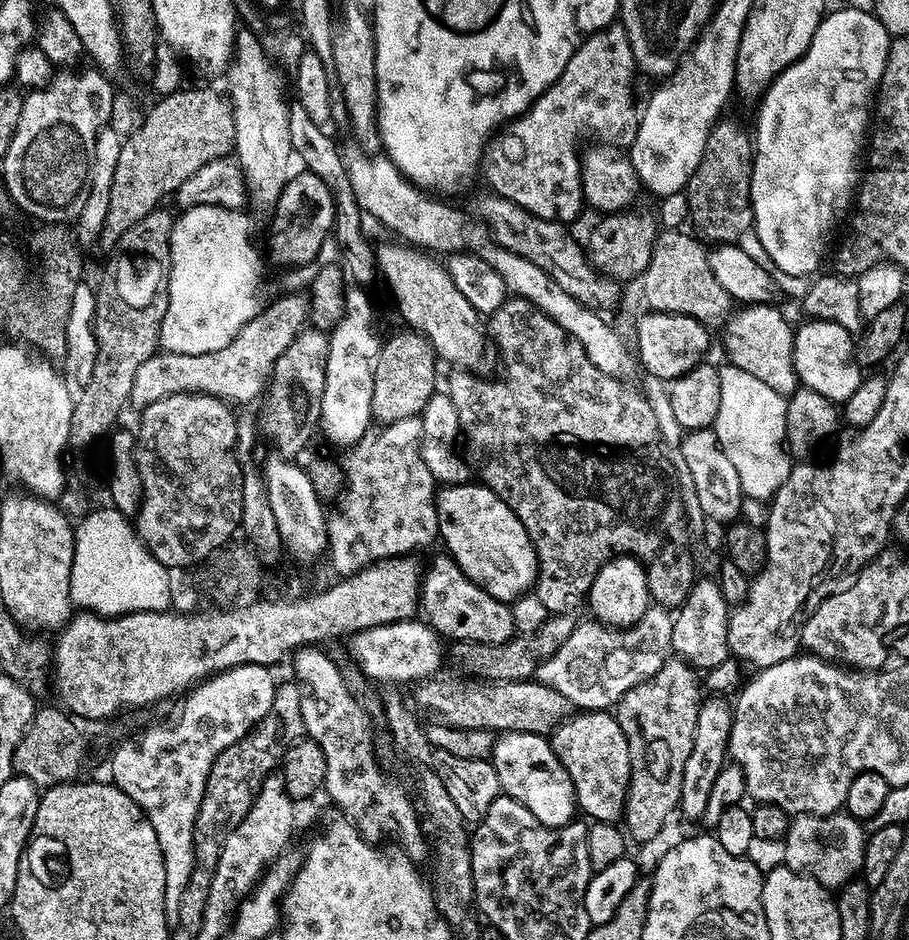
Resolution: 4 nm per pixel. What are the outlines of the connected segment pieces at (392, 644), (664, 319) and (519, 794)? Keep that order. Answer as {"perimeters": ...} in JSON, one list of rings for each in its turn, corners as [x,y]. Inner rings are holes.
{"perimeters":[[[[420,618],[379,624],[355,633],[351,637],[352,656],[356,664],[372,680],[390,680],[391,685],[411,685],[437,675],[444,660],[444,644],[439,632]],[[444,643],[444,644],[443,644]],[[412,680],[412,681],[411,681]]],[[[645,311],[645,316],[636,324],[634,352],[638,364],[649,376],[671,382],[682,374],[694,370],[705,359],[708,352],[709,329],[694,318],[669,312]]],[[[525,732],[497,735],[490,762],[498,774],[501,793],[522,802],[522,806],[526,806],[538,822],[551,828],[572,823],[578,812],[574,782],[570,782],[570,774],[566,774],[562,762],[558,762],[551,743],[545,737]]]]}

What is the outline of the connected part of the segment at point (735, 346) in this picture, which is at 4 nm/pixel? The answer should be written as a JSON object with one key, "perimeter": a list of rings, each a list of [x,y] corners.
{"perimeter":[[[750,304],[733,311],[723,325],[723,332],[727,359],[734,366],[746,370],[746,374],[754,374],[754,378],[759,378],[780,396],[787,398],[796,391],[800,383],[793,365],[795,329],[775,305]]]}

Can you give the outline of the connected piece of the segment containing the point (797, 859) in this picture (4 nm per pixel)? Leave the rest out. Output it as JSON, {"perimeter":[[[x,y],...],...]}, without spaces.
{"perimeter":[[[846,812],[832,813],[829,816],[797,813],[791,817],[782,841],[782,862],[792,870],[807,872],[825,888],[838,890],[861,873],[866,842],[863,825]]]}

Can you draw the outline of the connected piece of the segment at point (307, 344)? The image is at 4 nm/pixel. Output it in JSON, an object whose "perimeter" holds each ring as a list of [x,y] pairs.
{"perimeter":[[[313,326],[305,327],[302,332],[297,334],[294,338],[294,342],[290,343],[290,346],[286,347],[286,352],[278,358],[277,364],[274,366],[273,374],[271,380],[268,381],[268,386],[266,391],[262,396],[262,403],[264,402],[264,424],[262,420],[262,428],[268,431],[268,436],[270,439],[276,443],[275,451],[277,453],[283,454],[285,457],[292,458],[295,457],[295,452],[307,442],[312,436],[312,431],[315,433],[317,431],[318,425],[320,423],[320,407],[322,406],[322,390],[326,390],[326,368],[327,368],[327,356],[329,348],[329,333],[320,328]]]}

